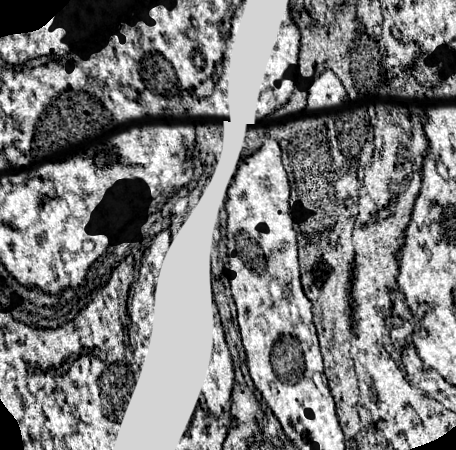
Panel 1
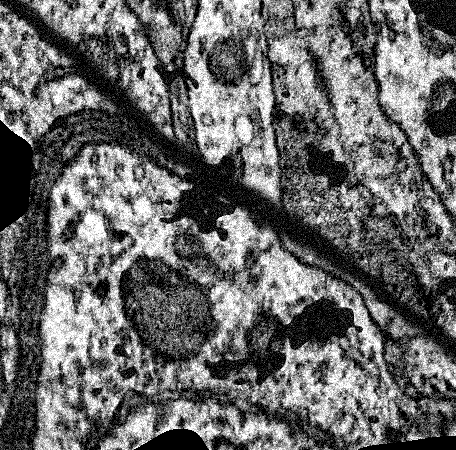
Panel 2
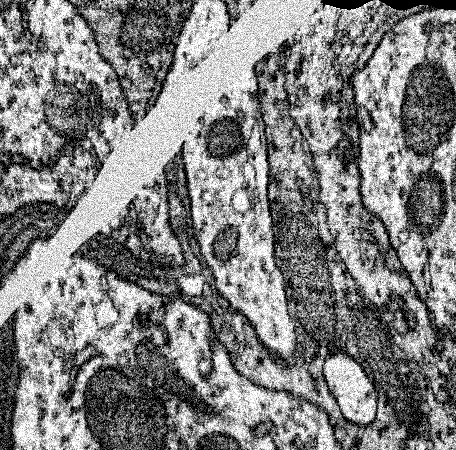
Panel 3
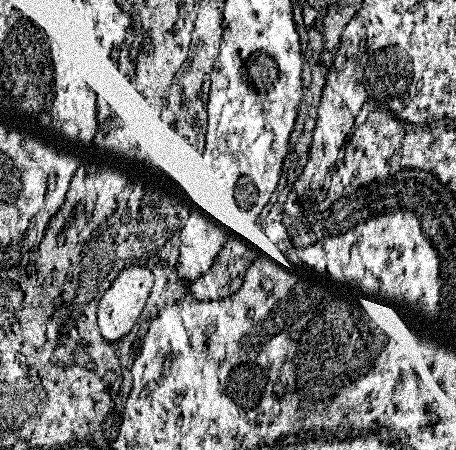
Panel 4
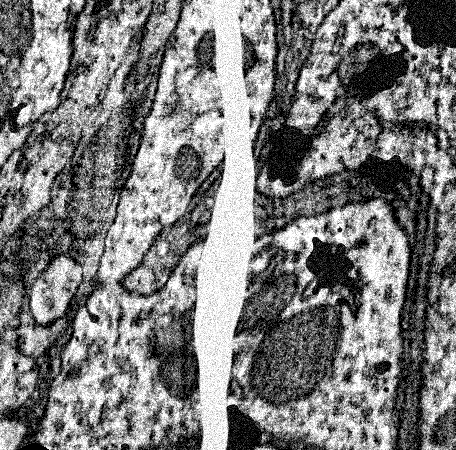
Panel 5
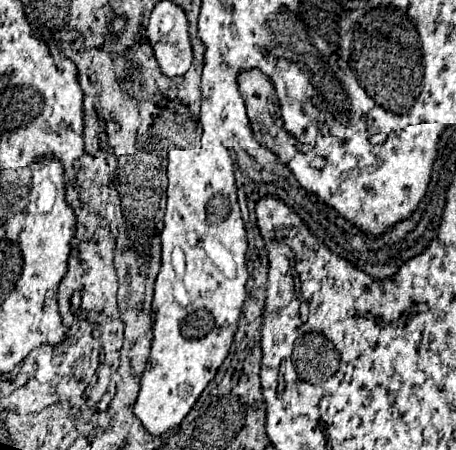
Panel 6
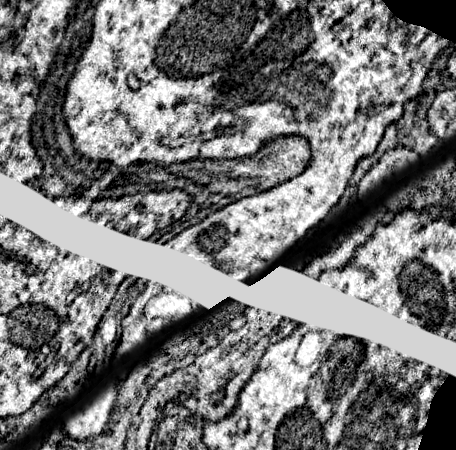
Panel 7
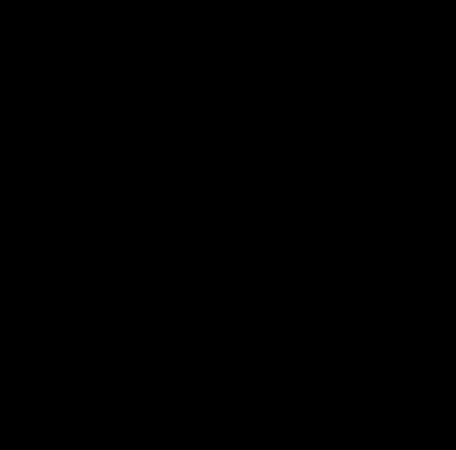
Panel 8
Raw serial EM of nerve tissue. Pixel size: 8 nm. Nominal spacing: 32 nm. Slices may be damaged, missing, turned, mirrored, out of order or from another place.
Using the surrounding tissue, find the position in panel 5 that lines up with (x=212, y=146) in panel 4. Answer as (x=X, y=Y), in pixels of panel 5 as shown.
(x=157, y=113)

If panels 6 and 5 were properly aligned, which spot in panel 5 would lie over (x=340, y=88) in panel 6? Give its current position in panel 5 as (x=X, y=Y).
(x=269, y=311)

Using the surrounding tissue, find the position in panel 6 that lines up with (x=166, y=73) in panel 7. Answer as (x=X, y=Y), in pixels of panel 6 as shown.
(x=394, y=106)

